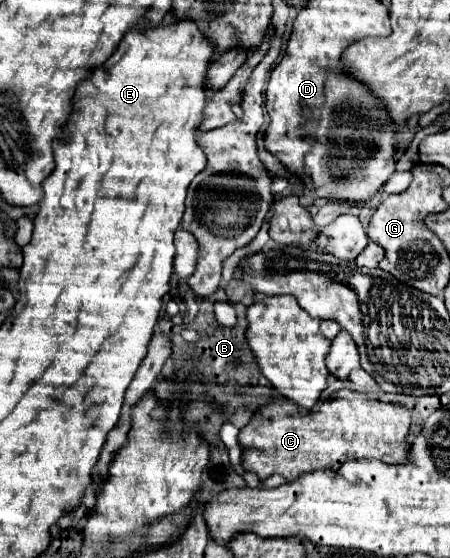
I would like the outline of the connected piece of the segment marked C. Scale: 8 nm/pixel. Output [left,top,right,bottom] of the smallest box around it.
[238,393,410,481]

